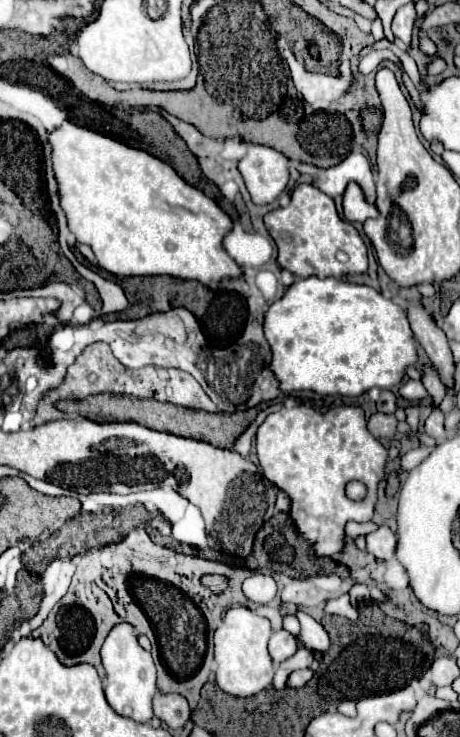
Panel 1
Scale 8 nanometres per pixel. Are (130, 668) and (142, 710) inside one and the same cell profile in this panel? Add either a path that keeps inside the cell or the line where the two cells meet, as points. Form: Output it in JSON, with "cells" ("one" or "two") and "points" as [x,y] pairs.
{"cells":"one","points":[[134,689]]}

